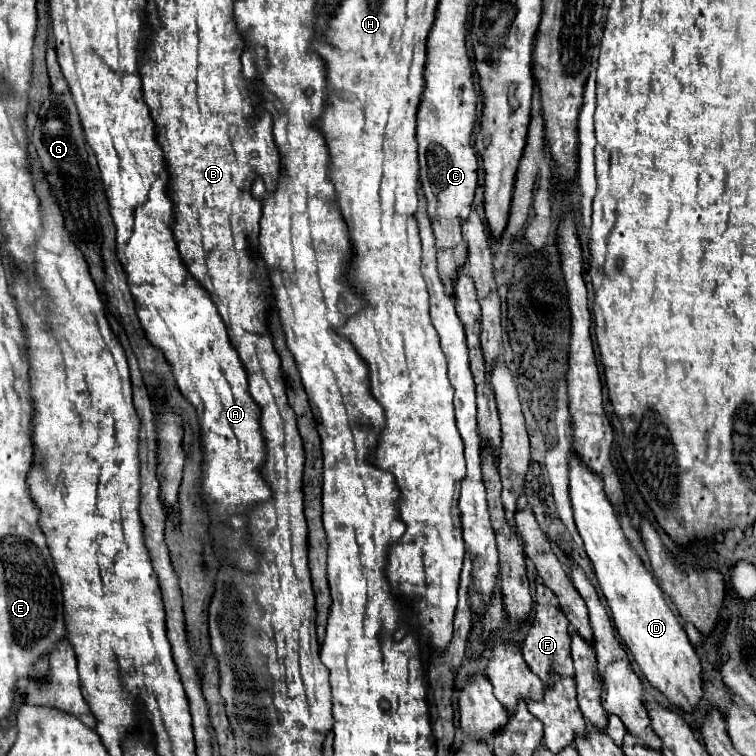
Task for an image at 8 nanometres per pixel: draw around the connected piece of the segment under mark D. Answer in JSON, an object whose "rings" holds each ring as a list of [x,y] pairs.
{"rings":[[[570,450],[570,502],[578,534],[584,542],[588,558],[592,560],[600,590],[612,610],[612,620],[620,638],[634,654],[634,660],[644,676],[662,694],[666,694],[672,704],[688,712],[694,710],[704,694],[698,654],[690,644],[678,616],[674,616],[666,604],[664,592],[654,574],[644,566],[624,536],[618,514],[604,492],[602,476],[590,470],[574,450]]]}

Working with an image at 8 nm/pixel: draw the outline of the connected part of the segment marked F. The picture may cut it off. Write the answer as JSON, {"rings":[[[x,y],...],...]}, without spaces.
{"rings":[[[542,582],[536,584],[534,620],[530,622],[530,630],[528,630],[526,640],[522,644],[522,654],[524,654],[524,660],[528,662],[530,670],[542,678],[544,686],[548,684],[548,672],[566,674],[566,676],[574,674],[572,658],[568,652],[568,618],[564,616],[556,594],[552,590],[548,590],[548,586],[544,586]]]}

